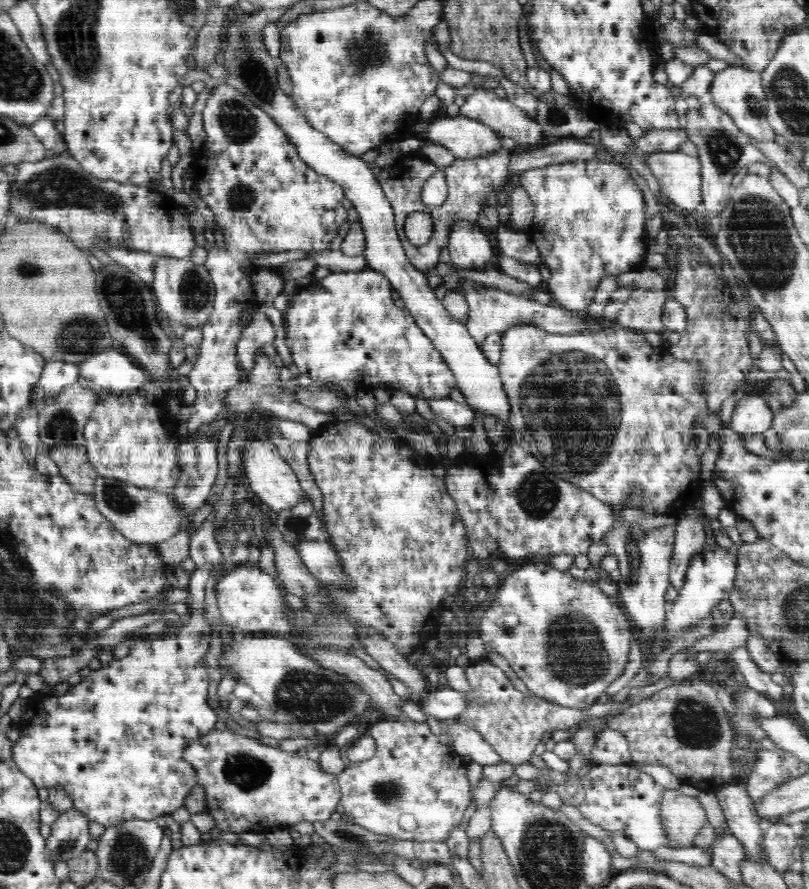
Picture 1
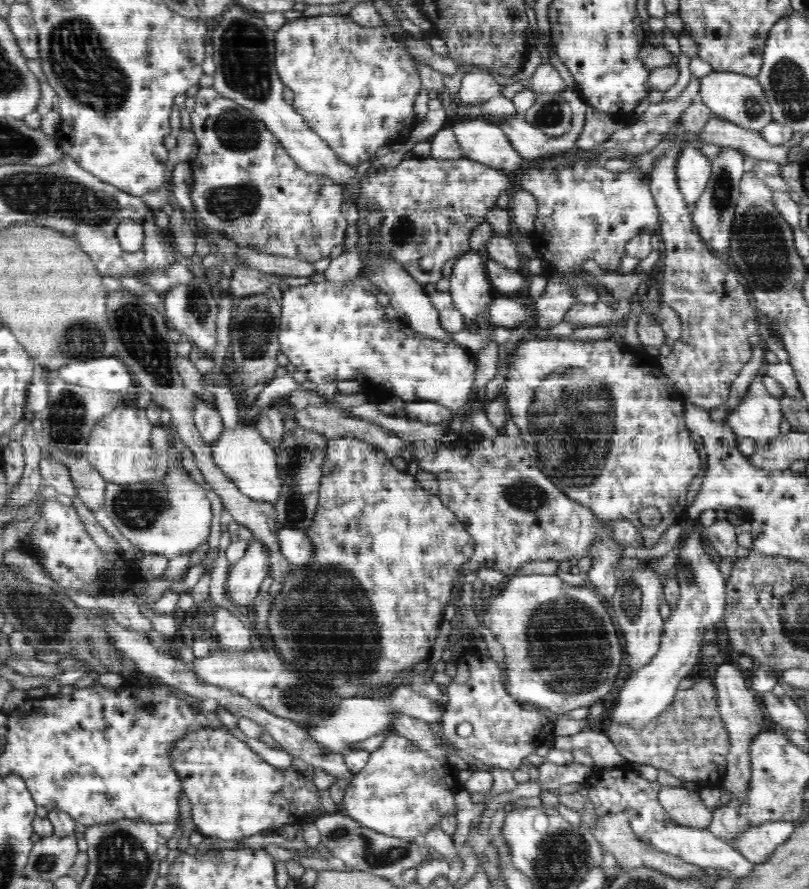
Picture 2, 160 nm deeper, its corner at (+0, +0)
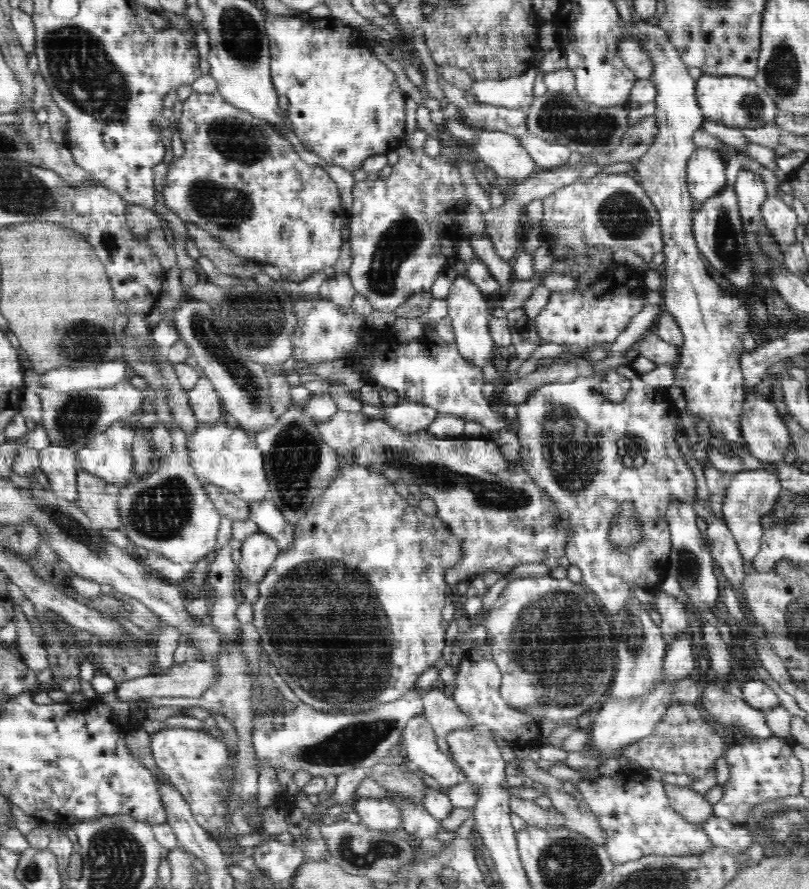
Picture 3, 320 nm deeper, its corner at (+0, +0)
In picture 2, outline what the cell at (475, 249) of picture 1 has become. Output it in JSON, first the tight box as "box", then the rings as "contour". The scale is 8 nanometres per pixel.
{"box":[448,250,492,337],"contour":[[[478,250],[464,252],[455,264],[450,274],[450,288],[448,292],[452,296],[454,309],[464,315],[464,321],[468,329],[466,333],[470,337],[476,333],[478,322],[476,317],[488,316],[489,306],[492,302],[490,281],[486,275],[485,264],[478,253]]]}

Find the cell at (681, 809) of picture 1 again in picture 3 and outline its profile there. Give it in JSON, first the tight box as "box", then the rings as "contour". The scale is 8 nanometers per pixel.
{"box":[663,783,714,826],"contour":[[[664,783],[663,788],[673,810],[688,822],[700,826],[714,816],[713,804],[704,795],[691,790],[691,787]]]}

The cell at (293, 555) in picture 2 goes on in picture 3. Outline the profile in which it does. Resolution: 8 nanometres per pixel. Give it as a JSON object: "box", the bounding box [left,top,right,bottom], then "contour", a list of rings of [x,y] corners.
{"box":[247,498,295,551],"contour":[[[271,498],[251,502],[247,518],[258,525],[260,532],[272,537],[281,551],[290,548],[295,535],[295,525],[286,520]]]}

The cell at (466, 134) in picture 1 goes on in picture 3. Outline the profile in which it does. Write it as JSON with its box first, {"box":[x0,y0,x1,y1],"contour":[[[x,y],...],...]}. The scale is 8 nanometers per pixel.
{"box":[473,130,536,181],"contour":[[[479,130],[473,145],[481,166],[490,166],[502,178],[524,181],[536,172],[536,163],[518,137],[504,132]]]}

